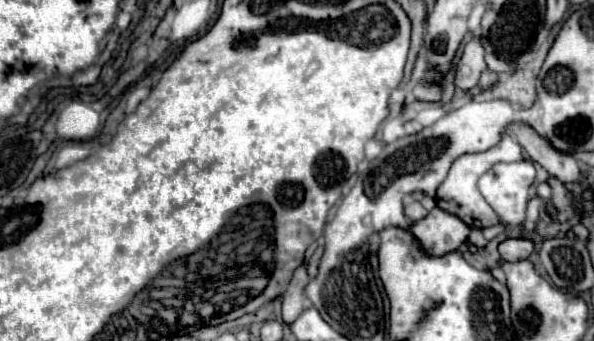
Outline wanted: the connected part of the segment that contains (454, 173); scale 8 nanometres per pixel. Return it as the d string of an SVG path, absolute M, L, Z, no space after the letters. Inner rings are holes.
M503 134L501 142L485 152L477 152L477 154L465 154L461 156L457 162L453 162L447 178L443 180L443 184L437 188L437 206L449 214L459 216L467 226L471 228L487 228L500 223L497 214L493 212L493 208L485 202L485 198L481 196L481 192L477 190L477 180L481 174L485 174L493 164L497 162L515 162L521 160L521 146L513 140L511 134Z

